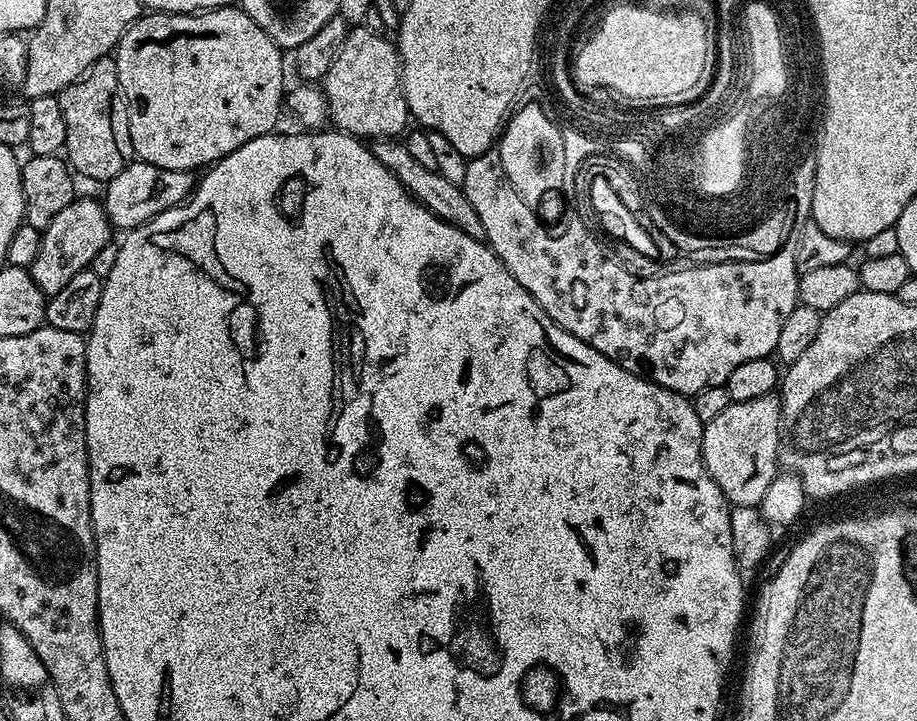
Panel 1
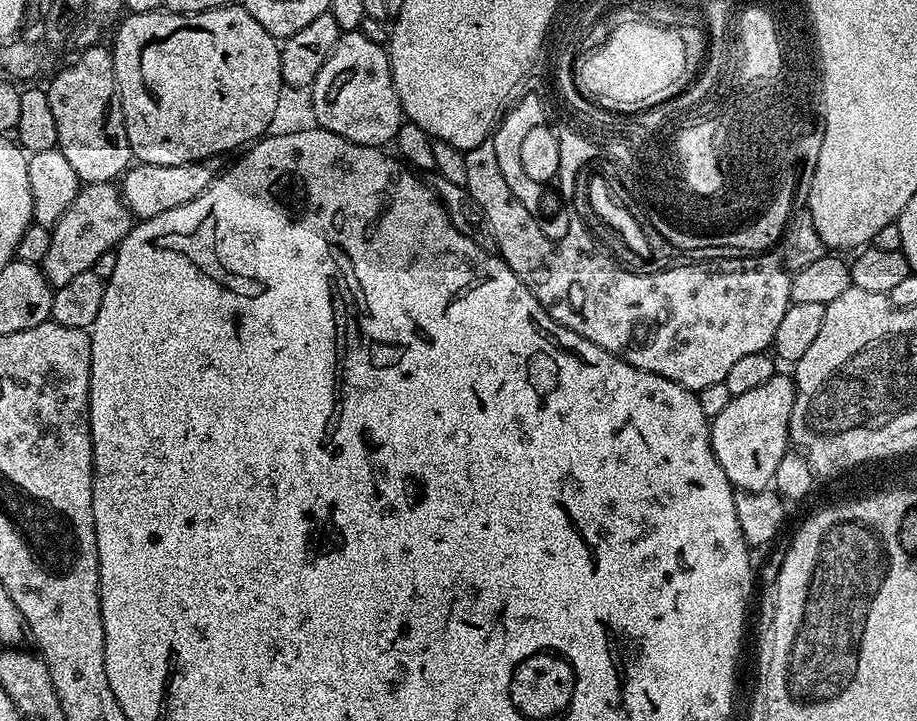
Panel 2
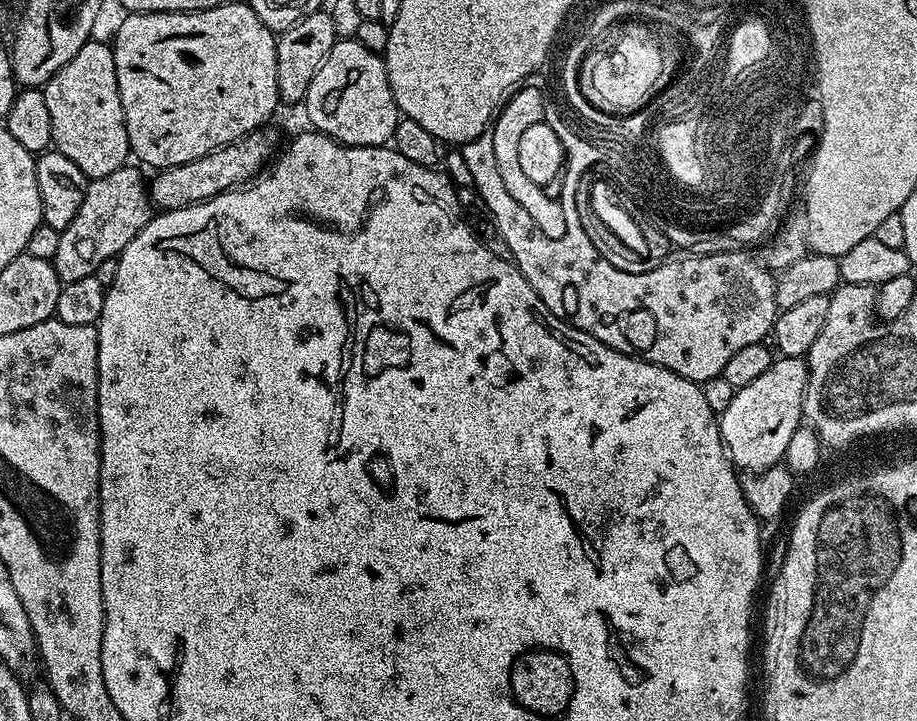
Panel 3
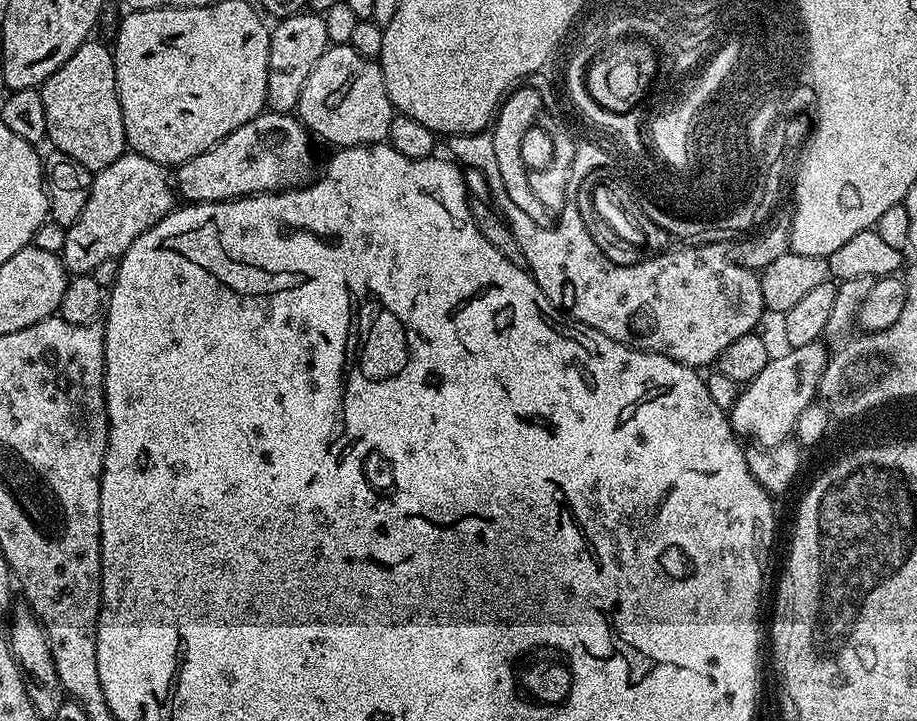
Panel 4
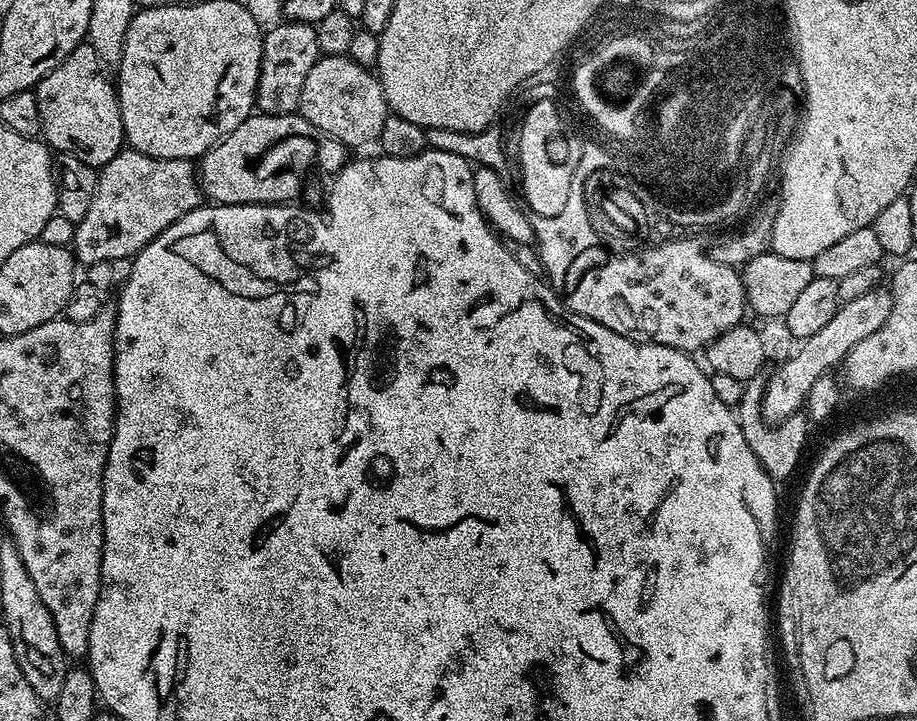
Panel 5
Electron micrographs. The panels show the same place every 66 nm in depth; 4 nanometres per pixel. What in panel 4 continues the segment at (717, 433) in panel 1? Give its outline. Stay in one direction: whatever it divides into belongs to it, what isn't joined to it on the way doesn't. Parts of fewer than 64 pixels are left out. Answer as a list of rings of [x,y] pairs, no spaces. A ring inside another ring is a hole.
[[[817,342],[788,348],[781,356],[773,355],[762,374],[743,385],[738,402],[730,413],[732,430],[737,437],[752,440],[748,442],[761,448],[773,448],[795,433],[798,414],[817,399],[820,379],[826,370],[830,352],[822,345]]]

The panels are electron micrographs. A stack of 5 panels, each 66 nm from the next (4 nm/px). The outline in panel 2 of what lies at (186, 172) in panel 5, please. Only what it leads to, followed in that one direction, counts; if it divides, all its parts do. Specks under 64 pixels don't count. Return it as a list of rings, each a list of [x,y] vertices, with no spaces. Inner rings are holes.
[[[115,183],[84,184],[70,210],[52,228],[50,251],[43,262],[44,276],[53,289],[66,286],[70,278],[83,272],[91,272],[102,254],[113,251],[134,227],[134,217],[124,205],[121,189]]]

